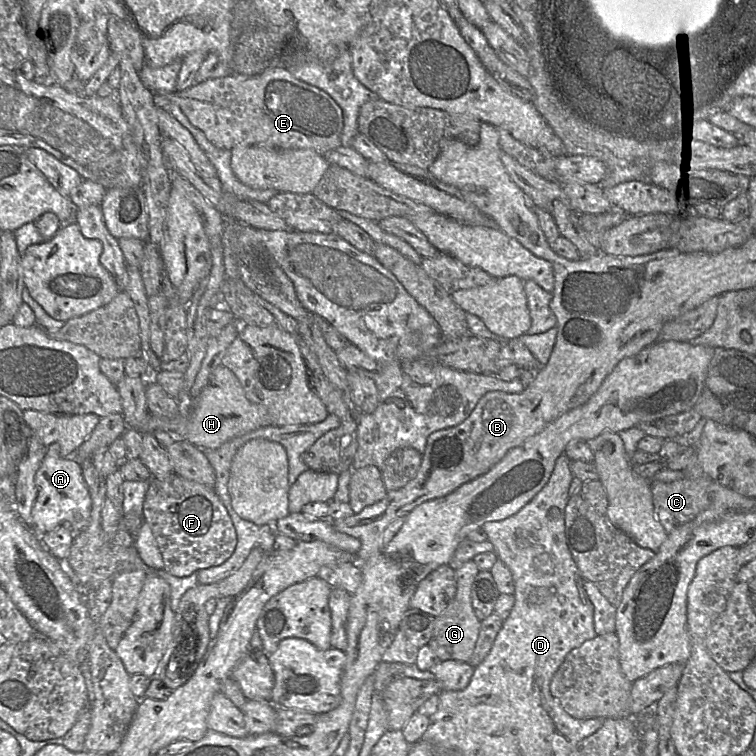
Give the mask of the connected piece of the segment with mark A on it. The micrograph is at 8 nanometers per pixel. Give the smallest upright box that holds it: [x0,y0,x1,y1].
[31,443,92,537]

